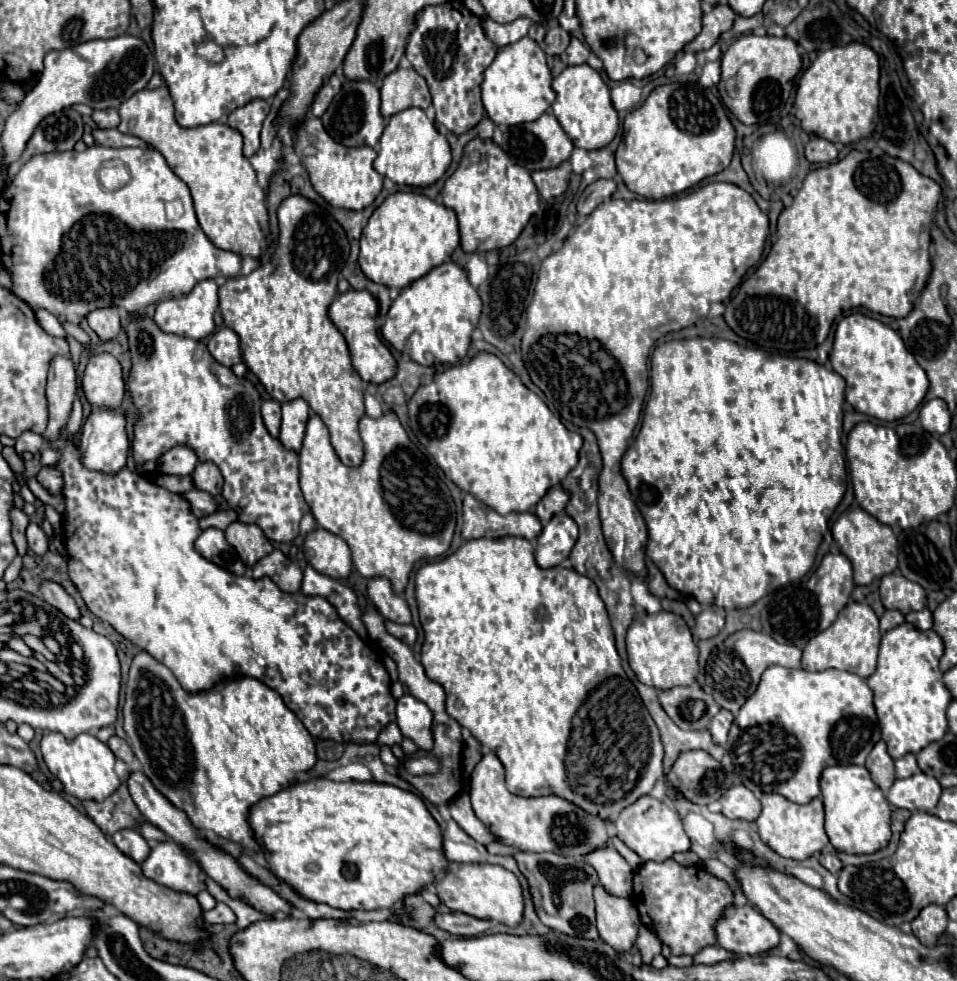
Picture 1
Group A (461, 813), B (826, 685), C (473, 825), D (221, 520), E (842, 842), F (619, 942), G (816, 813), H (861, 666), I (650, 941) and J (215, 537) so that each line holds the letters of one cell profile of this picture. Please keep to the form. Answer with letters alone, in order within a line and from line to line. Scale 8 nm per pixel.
A C
B
D
E
F
G
H
I
J

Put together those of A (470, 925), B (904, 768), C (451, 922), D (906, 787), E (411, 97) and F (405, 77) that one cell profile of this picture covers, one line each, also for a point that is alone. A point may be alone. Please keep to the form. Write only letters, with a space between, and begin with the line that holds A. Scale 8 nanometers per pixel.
A C
B
D
E F

